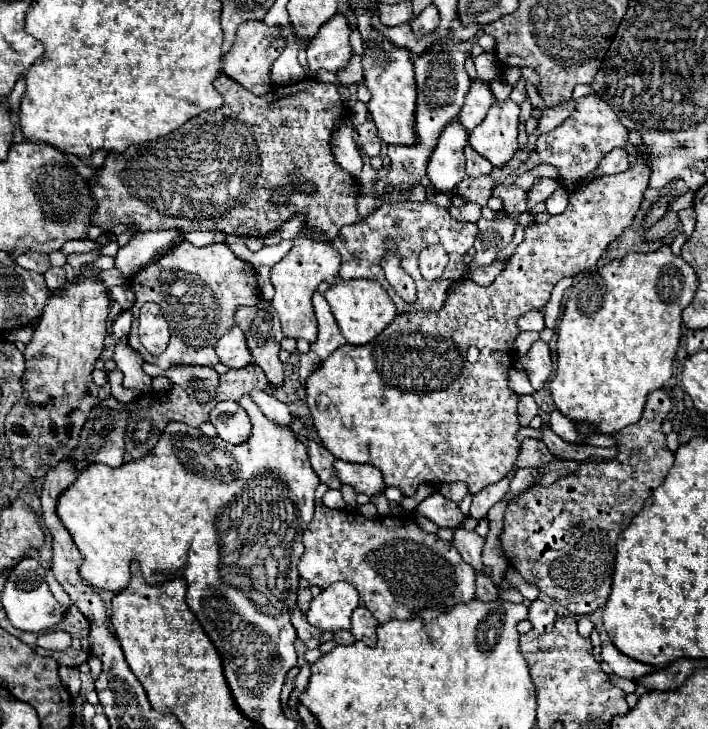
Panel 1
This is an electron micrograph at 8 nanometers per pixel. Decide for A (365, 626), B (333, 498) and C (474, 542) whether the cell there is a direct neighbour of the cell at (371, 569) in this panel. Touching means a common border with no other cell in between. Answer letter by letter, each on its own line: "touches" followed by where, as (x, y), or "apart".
A: touches (371, 614)
B: touches (331, 507)
C: touches (463, 559)

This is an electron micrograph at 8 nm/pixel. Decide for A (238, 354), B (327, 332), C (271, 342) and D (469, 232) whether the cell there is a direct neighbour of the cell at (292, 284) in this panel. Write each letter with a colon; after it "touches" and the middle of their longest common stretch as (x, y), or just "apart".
A: apart
B: touches (314, 316)
C: touches (278, 318)
D: touches (340, 258)

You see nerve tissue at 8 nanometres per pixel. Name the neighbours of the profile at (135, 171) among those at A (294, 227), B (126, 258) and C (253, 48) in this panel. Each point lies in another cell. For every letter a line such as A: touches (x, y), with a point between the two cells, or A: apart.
A: touches (293, 216)
B: touches (161, 229)
C: touches (245, 87)

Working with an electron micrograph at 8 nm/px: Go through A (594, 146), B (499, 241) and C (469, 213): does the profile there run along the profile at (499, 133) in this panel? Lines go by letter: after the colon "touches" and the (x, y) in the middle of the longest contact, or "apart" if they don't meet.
A: apart
B: apart
C: apart

